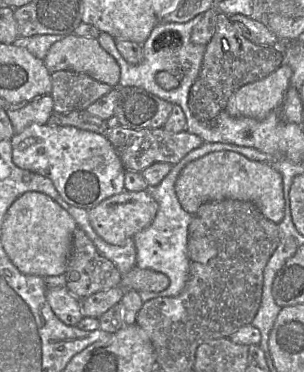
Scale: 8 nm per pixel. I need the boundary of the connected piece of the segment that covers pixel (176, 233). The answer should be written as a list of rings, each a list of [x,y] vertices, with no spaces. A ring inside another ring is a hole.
[[[204,142],[200,147],[190,151],[188,154],[186,154],[181,161],[178,163],[174,164],[170,170],[170,172],[164,177],[164,179],[155,187],[150,187],[150,193],[153,196],[153,198],[157,201],[159,208],[158,212],[152,221],[152,223],[143,229],[142,231],[138,232],[134,237],[134,242],[136,246],[136,266],[142,269],[150,269],[156,272],[161,272],[164,273],[165,275],[168,276],[170,280],[170,284],[166,290],[163,290],[161,292],[139,292],[143,302],[148,302],[152,299],[159,298],[159,297],[175,297],[179,295],[187,282],[188,279],[188,274],[189,274],[189,258],[188,258],[188,227],[189,224],[192,221],[193,215],[188,213],[183,209],[181,206],[176,192],[175,192],[175,183],[177,180],[177,177],[179,176],[180,172],[182,169],[190,162],[207,155],[212,152],[217,152],[217,151],[223,151],[223,150],[228,150],[228,151],[233,151],[236,153],[239,153],[245,157],[247,157],[250,160],[254,161],[259,161],[259,162],[265,162],[265,163],[270,163],[274,161],[276,158],[283,158],[283,157],[273,157],[270,154],[263,153],[255,148],[251,147],[246,147],[246,146],[238,146],[235,144],[228,144],[228,143],[208,143]]]

